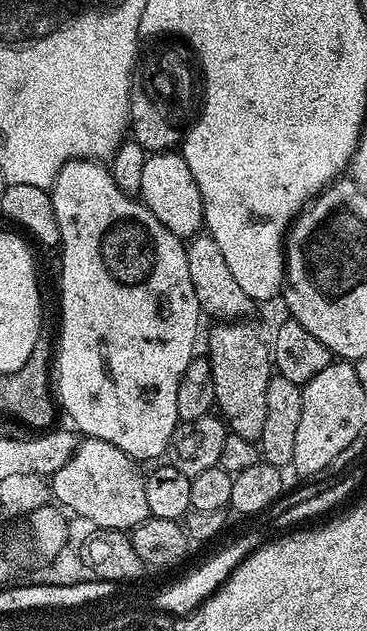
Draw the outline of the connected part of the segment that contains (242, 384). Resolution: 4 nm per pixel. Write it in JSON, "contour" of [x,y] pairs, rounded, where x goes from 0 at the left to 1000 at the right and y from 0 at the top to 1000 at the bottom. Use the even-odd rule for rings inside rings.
{"contour":[[[597,510],[575,528],[561,528],[564,558],[559,567],[575,577],[580,593],[580,618],[591,653],[613,667],[621,680],[670,697],[703,699],[711,681],[722,681],[722,618],[733,618],[733,605],[744,594],[744,566],[730,540],[706,534],[706,526],[684,510]]]}

